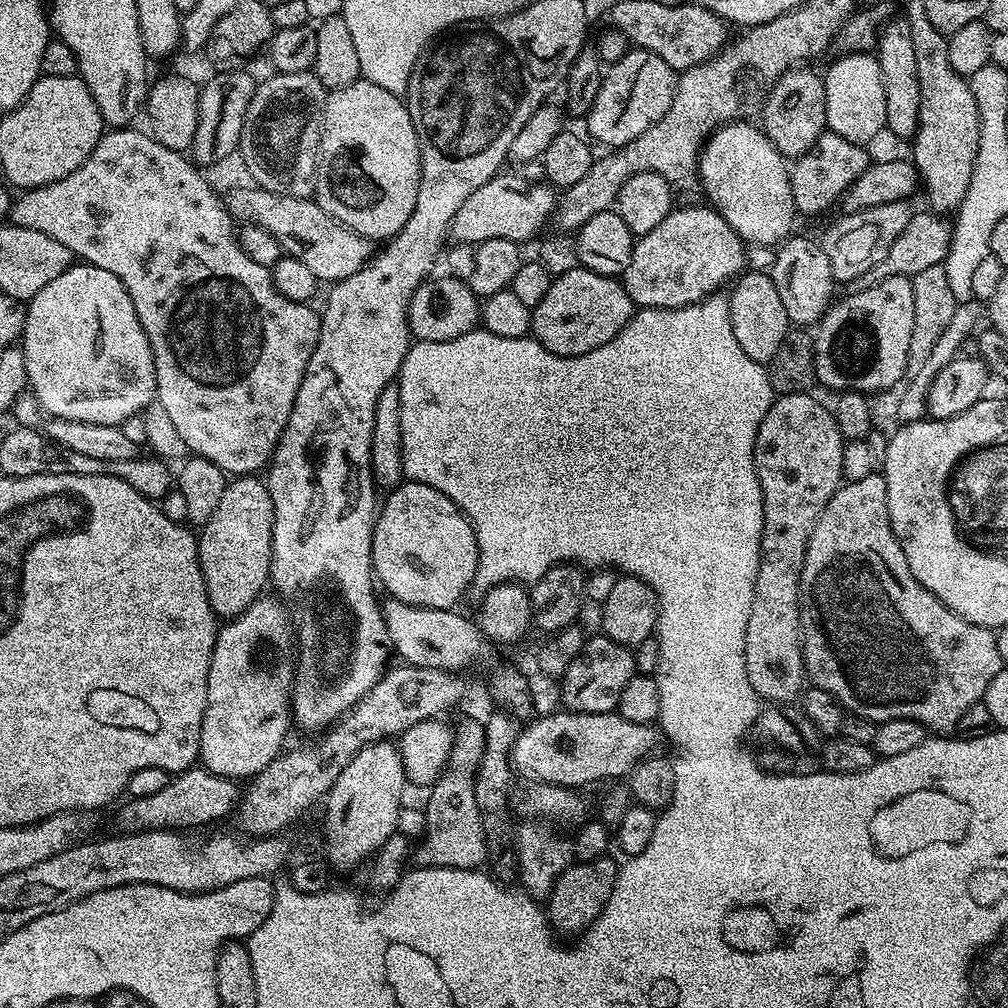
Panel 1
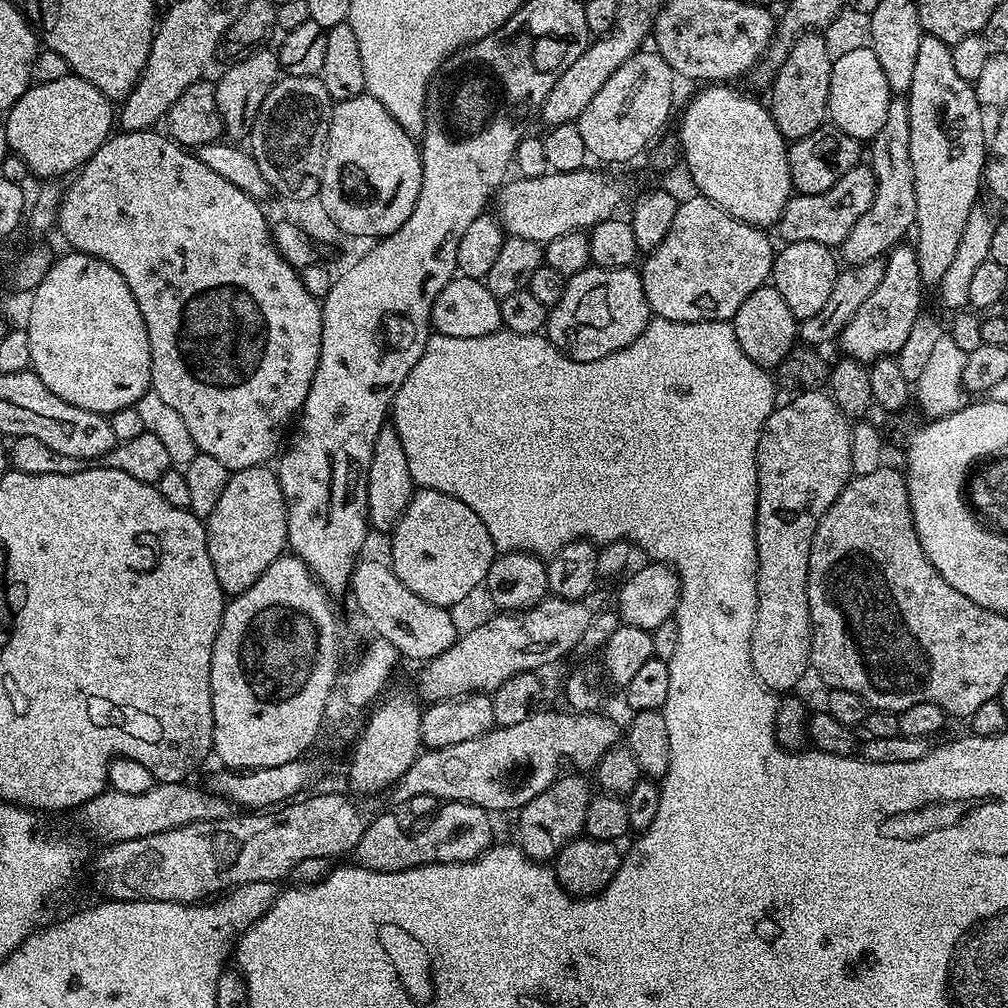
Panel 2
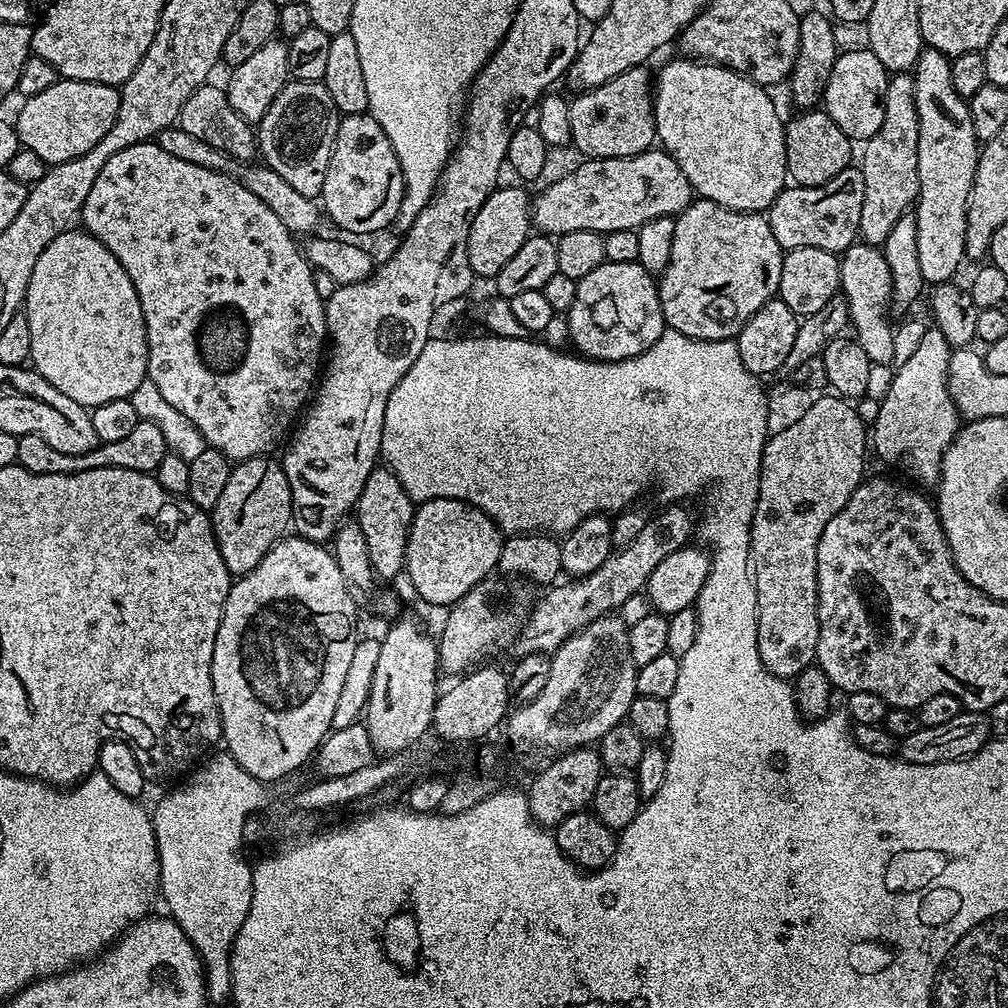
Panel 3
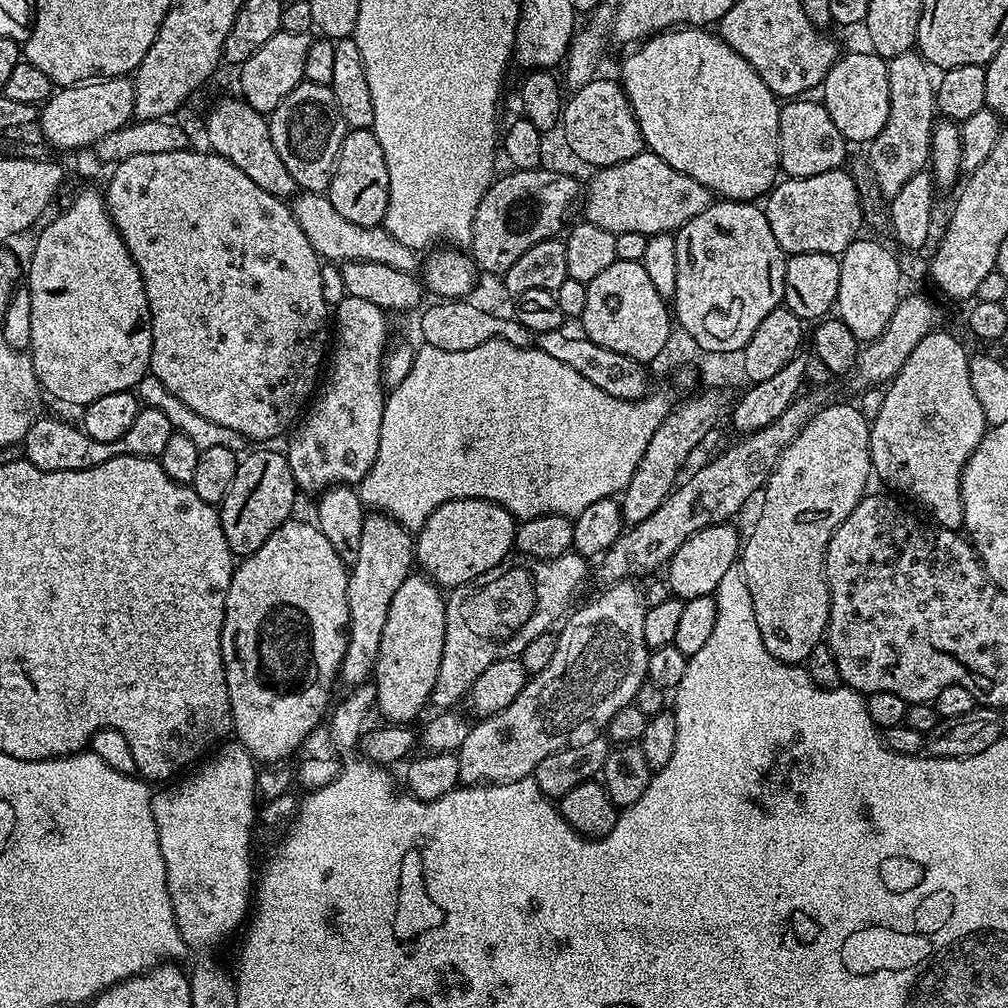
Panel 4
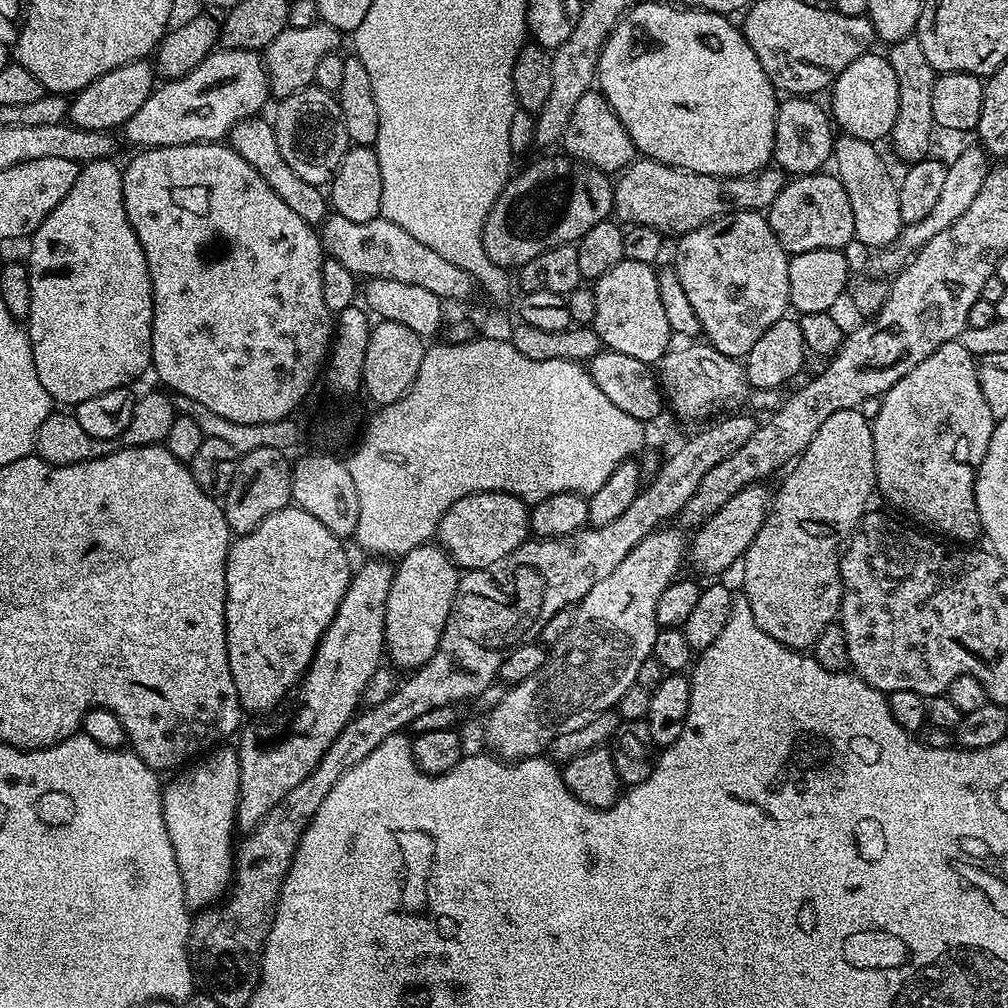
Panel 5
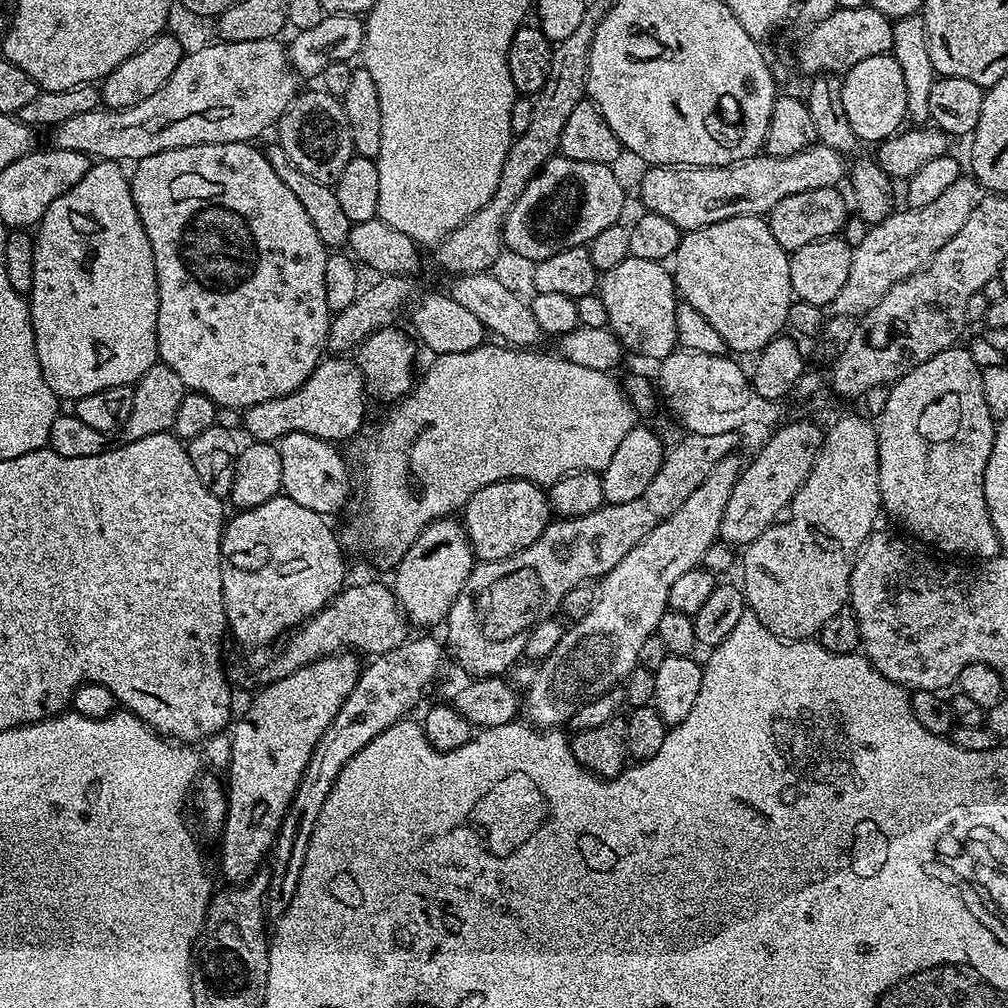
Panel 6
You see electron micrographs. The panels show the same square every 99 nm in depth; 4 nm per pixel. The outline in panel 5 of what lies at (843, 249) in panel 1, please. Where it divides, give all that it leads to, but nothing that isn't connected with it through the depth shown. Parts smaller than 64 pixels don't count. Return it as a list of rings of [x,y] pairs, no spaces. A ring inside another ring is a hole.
[[[915,35],[907,36],[891,44],[886,55],[894,70],[894,78],[898,78],[898,118],[894,118],[894,126],[890,133],[892,148],[904,159],[904,162],[923,160],[929,155],[928,147],[932,144],[932,132],[934,133],[933,91],[938,74],[932,69],[930,62],[926,62],[922,42],[918,42]]]

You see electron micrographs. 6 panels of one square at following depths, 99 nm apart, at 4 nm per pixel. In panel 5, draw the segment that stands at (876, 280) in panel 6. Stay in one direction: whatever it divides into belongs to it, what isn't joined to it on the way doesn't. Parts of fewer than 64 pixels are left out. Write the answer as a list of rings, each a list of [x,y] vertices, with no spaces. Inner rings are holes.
[[[973,146],[973,148],[962,149],[953,160],[947,161],[947,165],[946,183],[942,186],[937,204],[930,209],[930,214],[926,214],[926,218],[922,218],[922,222],[904,224],[900,230],[899,241],[891,247],[883,249],[877,255],[880,256],[877,260],[875,257],[874,264],[876,262],[882,271],[889,272],[889,274],[899,272],[918,249],[926,246],[926,242],[930,242],[930,238],[934,238],[934,234],[942,234],[942,230],[946,230],[946,226],[958,222],[958,218],[962,218],[962,214],[966,214],[970,202],[974,202],[978,190],[982,190],[982,182],[986,182],[990,157],[983,148]]]

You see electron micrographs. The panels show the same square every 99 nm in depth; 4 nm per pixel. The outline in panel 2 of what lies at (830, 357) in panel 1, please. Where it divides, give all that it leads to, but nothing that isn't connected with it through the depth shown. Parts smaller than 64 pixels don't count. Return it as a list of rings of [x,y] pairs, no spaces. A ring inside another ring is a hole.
[[[901,242],[887,253],[887,264],[882,282],[870,298],[866,298],[857,313],[850,318],[840,332],[838,345],[849,360],[858,360],[868,366],[873,362],[898,354],[910,335],[911,327],[922,313],[920,303],[924,300],[926,285],[920,278],[919,264],[916,261],[916,249],[911,243]]]

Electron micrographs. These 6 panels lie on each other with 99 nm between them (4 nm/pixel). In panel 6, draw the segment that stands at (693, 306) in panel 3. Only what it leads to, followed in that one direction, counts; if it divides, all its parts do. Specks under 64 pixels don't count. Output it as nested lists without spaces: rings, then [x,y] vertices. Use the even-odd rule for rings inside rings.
[[[739,216],[714,222],[705,228],[681,235],[674,257],[674,279],[683,303],[694,306],[718,334],[722,334],[725,349],[758,354],[776,336],[785,331],[788,311],[794,302],[790,286],[789,253],[770,234],[767,219],[759,216]]]

